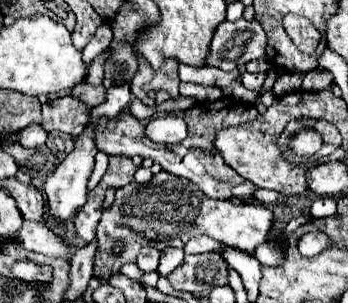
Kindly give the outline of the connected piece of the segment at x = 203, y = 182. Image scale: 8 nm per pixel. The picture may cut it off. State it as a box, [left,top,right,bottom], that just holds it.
[161,96,259,200]

